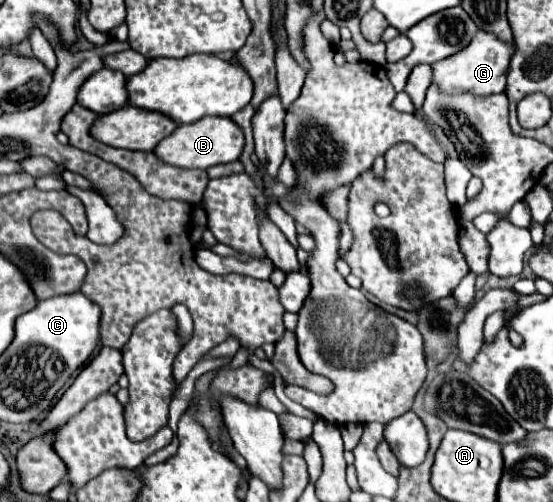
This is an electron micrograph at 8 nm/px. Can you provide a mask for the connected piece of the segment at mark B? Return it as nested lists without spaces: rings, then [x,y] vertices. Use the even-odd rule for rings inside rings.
[[[203,118],[193,124],[179,124],[173,134],[169,134],[159,146],[155,146],[155,156],[177,168],[209,168],[215,164],[233,162],[243,150],[243,132],[231,118]]]

